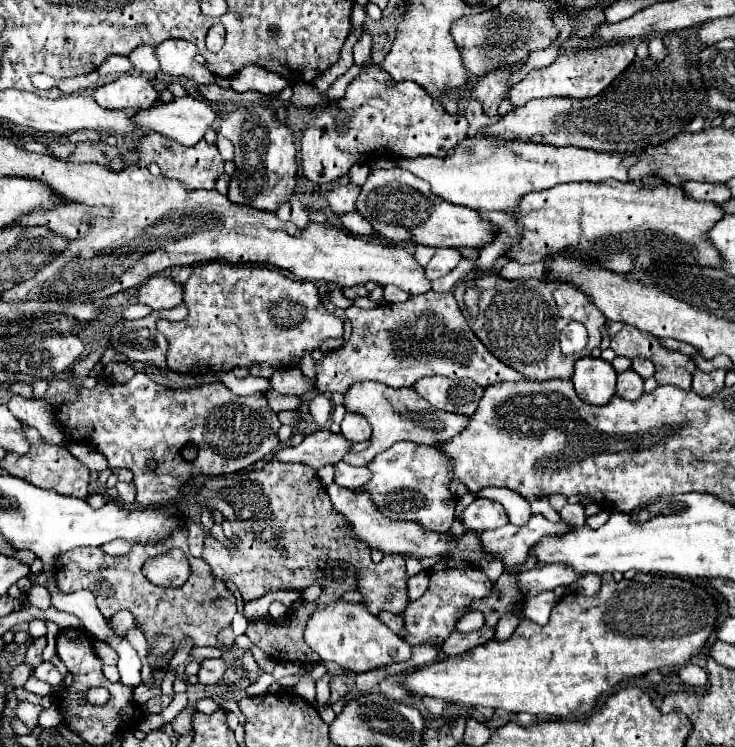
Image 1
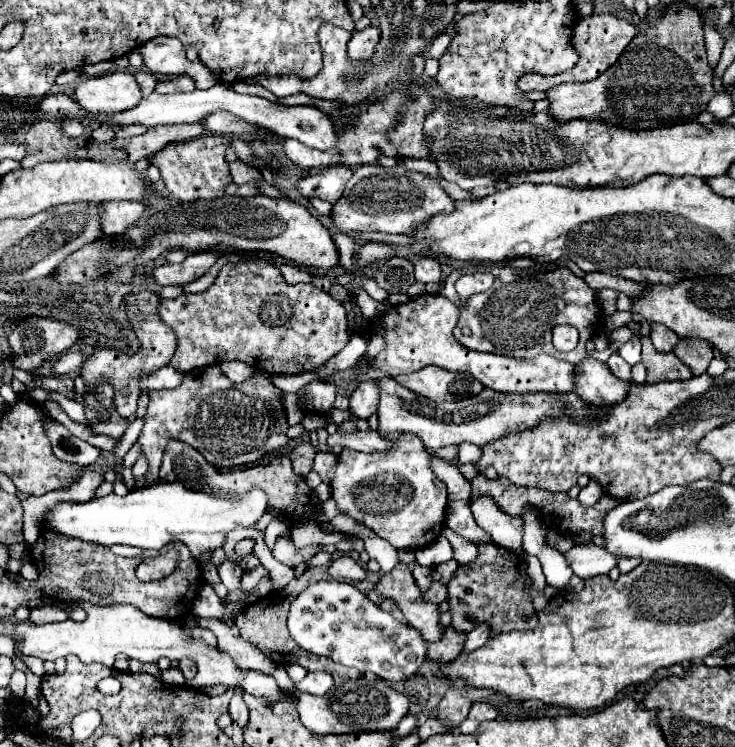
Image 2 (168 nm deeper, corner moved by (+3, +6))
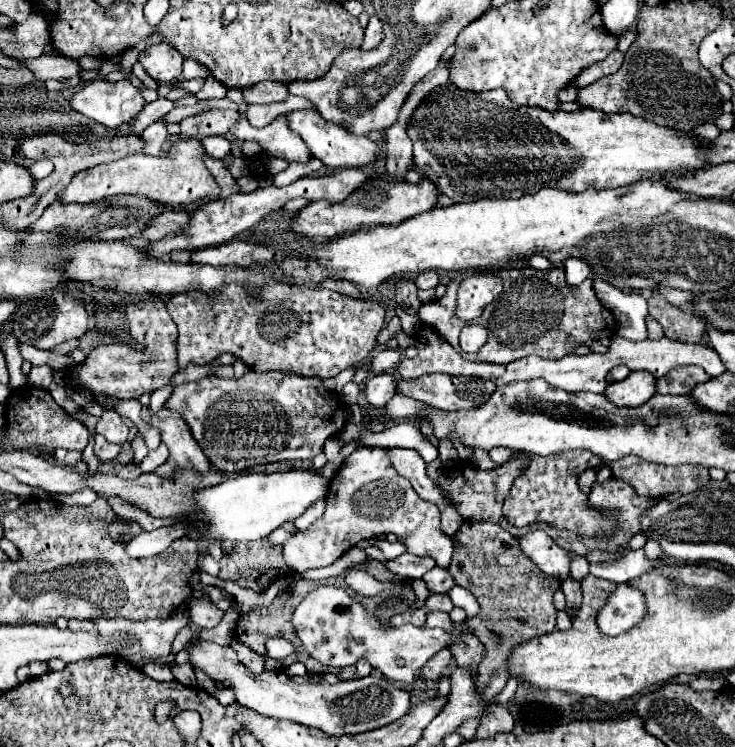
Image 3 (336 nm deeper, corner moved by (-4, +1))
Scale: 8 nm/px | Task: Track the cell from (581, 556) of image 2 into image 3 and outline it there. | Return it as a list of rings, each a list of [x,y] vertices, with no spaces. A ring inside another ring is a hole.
[[[631,550],[629,554],[621,556],[619,560],[591,564],[589,566],[589,574],[619,584],[619,582],[629,582],[629,580],[637,578],[639,574],[647,572],[649,568],[659,566],[661,562],[665,562],[665,558],[661,558],[657,562],[651,562],[651,560],[645,558],[645,552],[643,550]]]

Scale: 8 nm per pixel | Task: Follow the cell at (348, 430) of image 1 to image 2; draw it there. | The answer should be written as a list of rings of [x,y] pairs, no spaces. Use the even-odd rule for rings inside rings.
[[[362,381],[356,391],[350,395],[350,409],[360,417],[368,419],[376,411],[378,405],[378,389],[376,381]]]

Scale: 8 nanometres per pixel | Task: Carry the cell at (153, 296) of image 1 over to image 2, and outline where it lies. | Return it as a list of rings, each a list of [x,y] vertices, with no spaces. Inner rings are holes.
[[[208,251],[208,253],[194,253],[188,255],[182,263],[172,265],[164,263],[154,271],[154,281],[162,287],[166,285],[186,285],[192,283],[194,279],[202,277],[216,261],[220,253],[218,251]]]

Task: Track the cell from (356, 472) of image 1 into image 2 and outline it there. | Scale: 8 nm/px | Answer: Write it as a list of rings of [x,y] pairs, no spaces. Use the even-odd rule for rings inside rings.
[[[318,451],[316,457],[314,457],[314,463],[312,463],[312,471],[316,471],[324,483],[330,483],[332,477],[334,477],[336,463],[338,463],[336,455],[332,455],[332,453],[324,453],[324,451]]]

